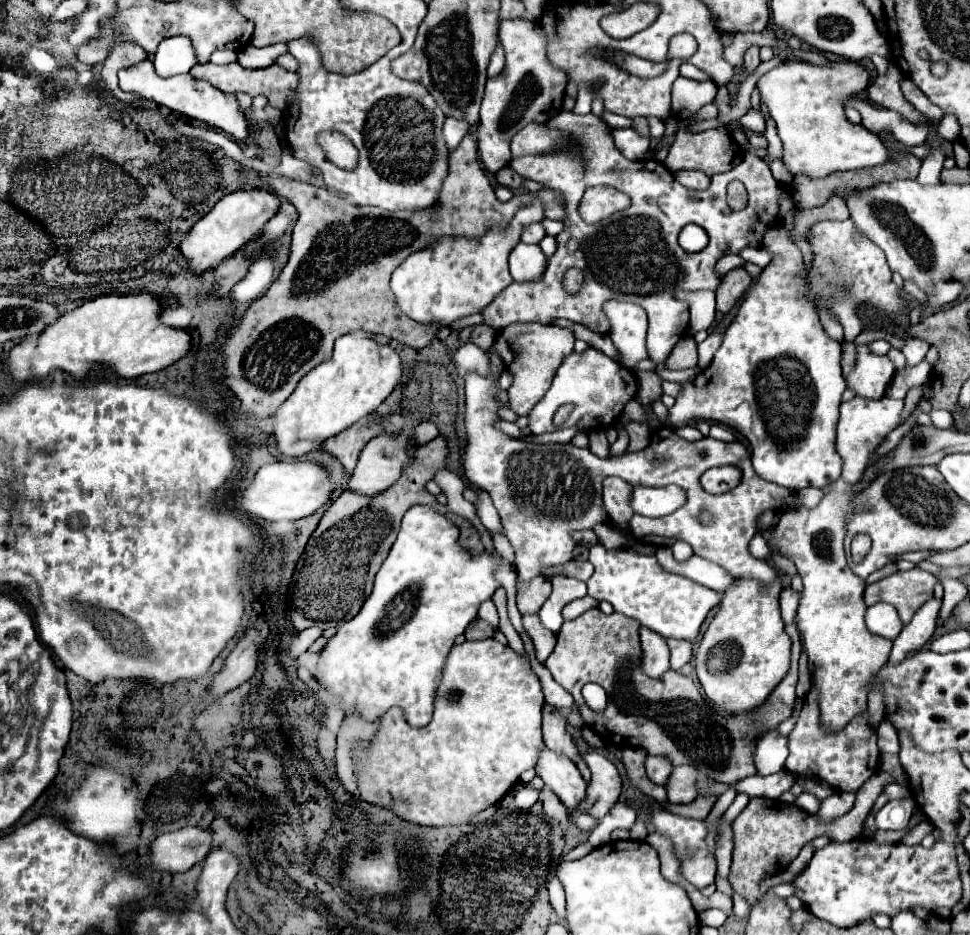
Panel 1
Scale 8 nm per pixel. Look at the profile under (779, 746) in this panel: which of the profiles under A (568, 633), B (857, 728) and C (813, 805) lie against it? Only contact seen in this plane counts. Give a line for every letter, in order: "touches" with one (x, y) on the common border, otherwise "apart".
A: touches (753, 747)
B: touches (788, 751)
C: apart

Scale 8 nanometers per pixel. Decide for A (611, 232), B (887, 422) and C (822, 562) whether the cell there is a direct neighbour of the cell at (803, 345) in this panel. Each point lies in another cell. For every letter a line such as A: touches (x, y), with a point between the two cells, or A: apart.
A: touches (766, 232)
B: touches (835, 441)
C: touches (832, 481)

